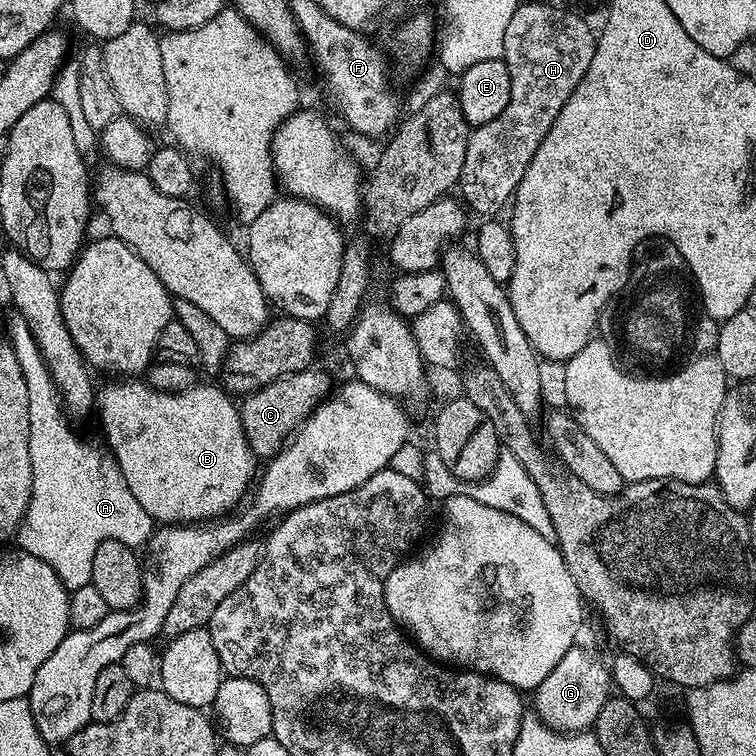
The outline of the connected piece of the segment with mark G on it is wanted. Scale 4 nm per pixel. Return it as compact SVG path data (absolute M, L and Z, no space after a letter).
M580 647L566 650L558 666L554 666L554 670L550 670L550 674L546 674L546 678L542 678L542 682L534 689L534 715L555 732L589 731L614 688L609 661L603 660L592 648Z

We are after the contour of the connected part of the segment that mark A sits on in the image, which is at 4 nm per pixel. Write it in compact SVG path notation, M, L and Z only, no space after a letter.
M12 314L8 320L6 339L11 344L18 358L18 366L22 366L22 378L26 378L26 398L30 414L30 470L32 471L32 493L24 520L20 523L18 544L21 549L34 558L42 558L58 574L65 588L71 590L81 588L90 583L89 568L94 560L95 551L103 540L118 539L131 545L132 512L134 501L120 469L105 453L95 448L88 440L83 440L72 429L73 421L60 398L60 389L52 381L47 362L42 358L38 342L26 322L19 314Z

